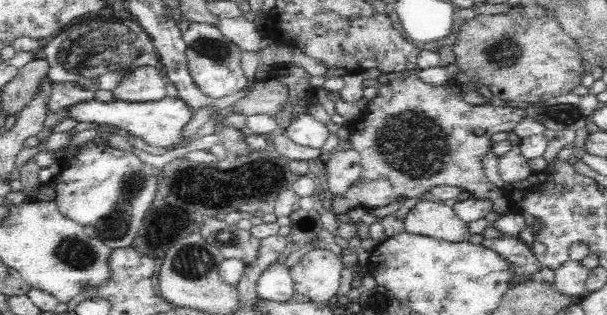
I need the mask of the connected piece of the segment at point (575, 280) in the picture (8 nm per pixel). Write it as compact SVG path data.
M568 261L554 274L553 284L556 291L564 296L582 298L588 294L585 285L589 272L580 262Z

